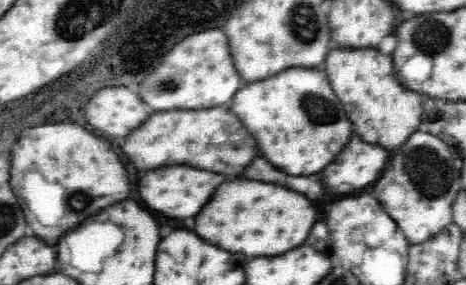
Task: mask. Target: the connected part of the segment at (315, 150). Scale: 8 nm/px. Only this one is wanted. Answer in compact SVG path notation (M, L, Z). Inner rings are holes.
M287 68L261 81L244 83L229 108L259 141L263 157L291 175L319 173L351 141L354 122L331 87L326 71Z

